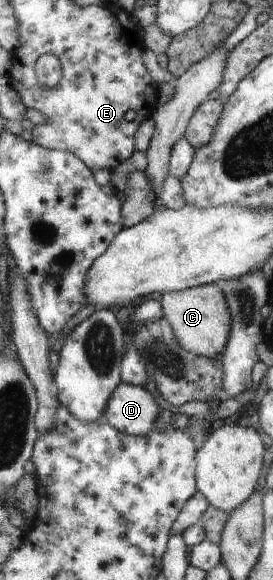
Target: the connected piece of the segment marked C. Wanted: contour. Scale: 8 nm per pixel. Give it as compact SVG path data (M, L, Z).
M220 283L163 293L160 303L164 317L170 322L176 339L186 351L206 357L222 354L229 338L231 315Z

